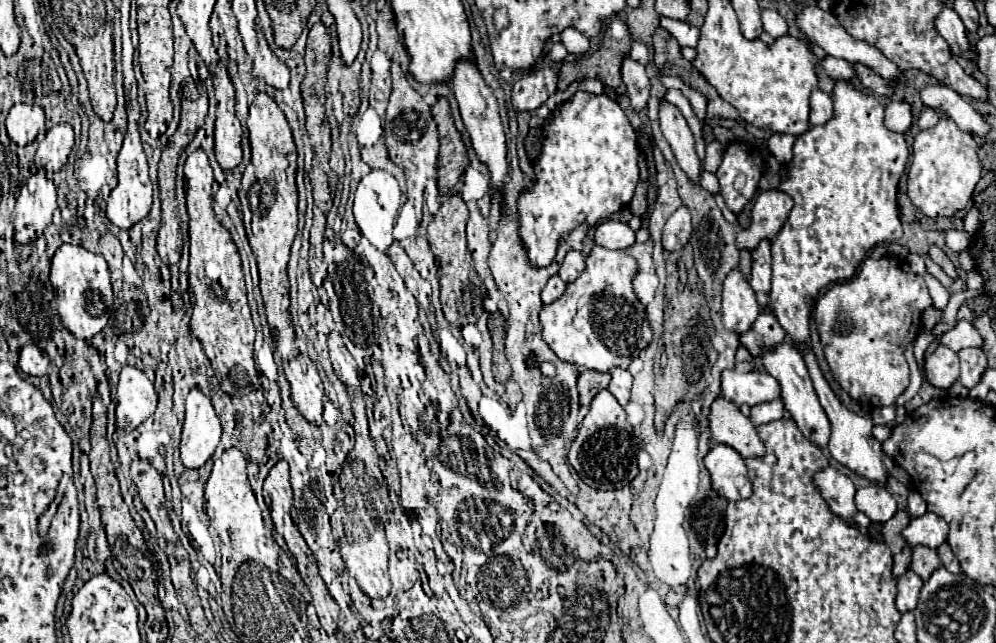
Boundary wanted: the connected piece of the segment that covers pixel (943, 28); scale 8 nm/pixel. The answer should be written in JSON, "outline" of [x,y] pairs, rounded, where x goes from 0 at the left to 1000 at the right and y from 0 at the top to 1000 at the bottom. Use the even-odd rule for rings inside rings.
{"outline":[[[955,11],[945,14],[945,20],[939,30],[939,45],[953,67],[957,86],[977,92],[977,86],[969,86],[975,79],[975,70],[971,64],[971,51],[969,51],[969,39]]]}

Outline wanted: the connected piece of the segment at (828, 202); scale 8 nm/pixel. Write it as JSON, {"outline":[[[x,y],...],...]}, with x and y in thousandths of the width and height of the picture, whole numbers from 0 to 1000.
{"outline":[[[838,126],[836,166],[838,166],[836,170],[836,182],[828,194],[814,198],[812,204],[808,204],[800,216],[800,222],[796,229],[796,247],[790,257],[790,275],[786,275],[782,291],[780,291],[784,300],[790,300],[798,313],[798,319],[796,319],[796,325],[792,331],[790,347],[782,359],[780,372],[774,378],[774,390],[776,390],[776,437],[774,437],[772,462],[774,462],[774,474],[778,481],[778,490],[780,490],[782,502],[784,502],[784,509],[788,509],[788,515],[790,515],[790,521],[794,521],[794,527],[812,527],[812,484],[814,484],[814,474],[816,474],[818,462],[824,456],[824,449],[828,449],[828,446],[832,446],[836,440],[852,437],[860,425],[860,415],[864,412],[864,406],[868,403],[872,387],[877,387],[881,378],[903,375],[905,365],[907,365],[905,344],[903,344],[903,328],[901,328],[901,285],[903,285],[903,275],[909,266],[909,257],[911,257],[911,247],[913,247],[913,232],[911,232],[909,213],[887,198],[887,163],[883,160],[883,154],[879,148],[872,148],[870,142],[862,142],[854,126]]]}

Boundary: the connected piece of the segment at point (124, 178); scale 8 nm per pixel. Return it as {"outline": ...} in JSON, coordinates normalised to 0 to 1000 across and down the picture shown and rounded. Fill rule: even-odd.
{"outline":[[[121,229],[117,244],[117,266],[119,266],[119,288],[109,303],[107,341],[121,356],[130,356],[132,350],[148,337],[154,313],[154,288],[150,278],[150,257],[144,229]]]}

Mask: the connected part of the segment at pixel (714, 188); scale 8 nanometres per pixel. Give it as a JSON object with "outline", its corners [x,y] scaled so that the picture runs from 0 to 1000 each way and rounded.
{"outline":[[[706,266],[706,272],[704,272],[704,291],[708,297],[712,297],[714,303],[720,303],[722,300],[722,285],[720,285],[720,275],[716,269]]]}

